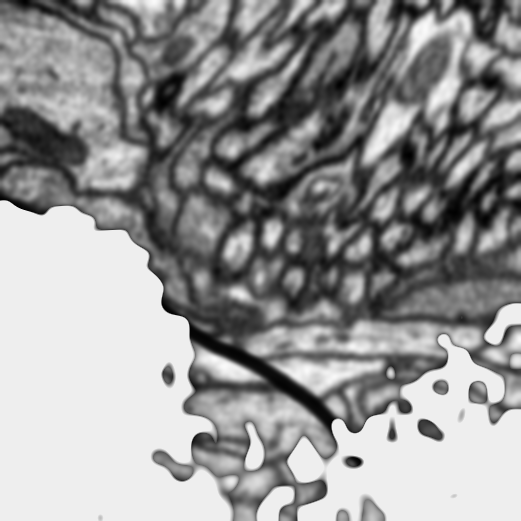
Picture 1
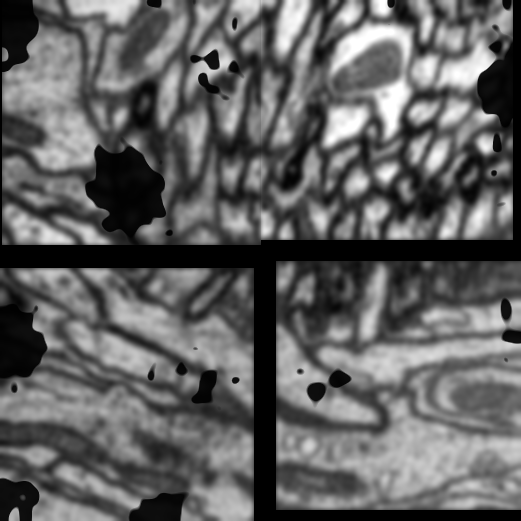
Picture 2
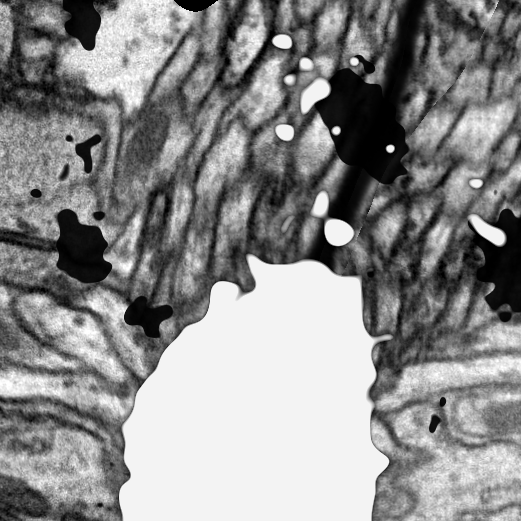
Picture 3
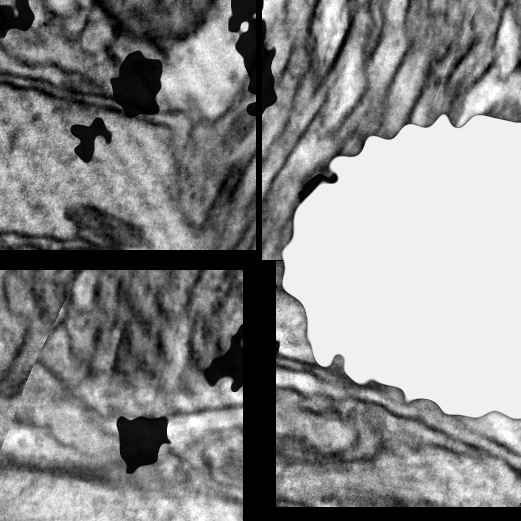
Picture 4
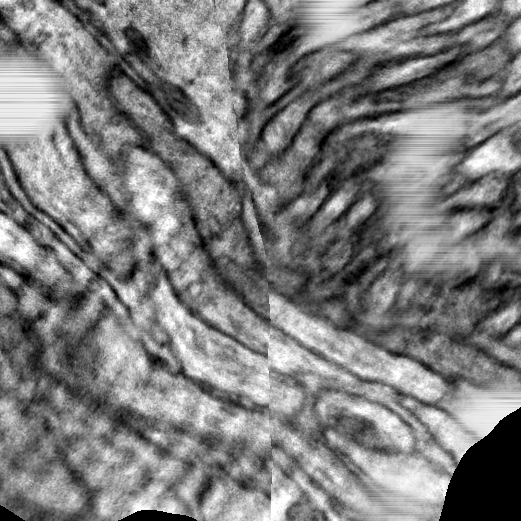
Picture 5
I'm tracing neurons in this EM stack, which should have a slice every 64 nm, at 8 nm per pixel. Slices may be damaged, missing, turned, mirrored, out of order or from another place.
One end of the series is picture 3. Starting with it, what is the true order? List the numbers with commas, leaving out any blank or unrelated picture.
3, 2, 4, 1, 5

